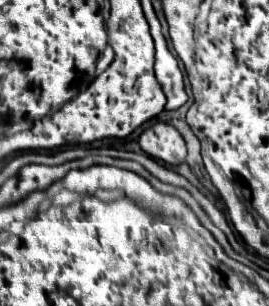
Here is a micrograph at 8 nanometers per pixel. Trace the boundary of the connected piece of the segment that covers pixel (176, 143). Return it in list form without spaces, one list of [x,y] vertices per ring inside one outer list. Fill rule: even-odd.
[[[153,124],[139,136],[141,150],[155,158],[165,162],[167,166],[177,166],[185,162],[187,146],[183,136],[169,124]]]

